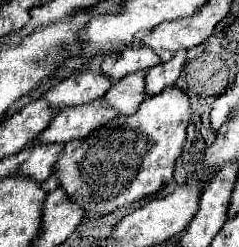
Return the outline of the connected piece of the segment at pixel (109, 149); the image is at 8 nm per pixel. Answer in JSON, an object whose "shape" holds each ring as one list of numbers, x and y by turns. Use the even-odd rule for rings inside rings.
{"shape":[[167,87,161,95,153,95,153,99,145,99,133,115,119,115,117,119,109,121,105,127,93,131,91,137,75,139,73,143,65,145,63,155,59,157,53,175,61,181,65,193,83,209,87,209,87,219,113,213,119,207,131,205,141,201,153,193,157,193,163,185,173,179,173,167,177,157,183,151,187,125,191,119,191,101,185,91,179,87]]}

